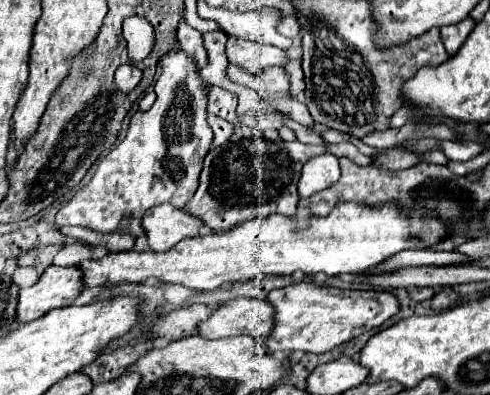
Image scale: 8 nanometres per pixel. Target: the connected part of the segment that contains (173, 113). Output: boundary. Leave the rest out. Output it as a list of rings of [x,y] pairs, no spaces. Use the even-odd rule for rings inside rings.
[[[183,49],[165,51],[159,57],[161,75],[155,83],[157,99],[149,111],[137,111],[131,121],[125,139],[99,163],[93,179],[75,193],[75,197],[57,213],[57,225],[81,225],[93,231],[111,233],[117,229],[133,231],[137,237],[143,235],[141,217],[147,209],[159,203],[173,203],[175,207],[185,207],[185,203],[193,197],[199,185],[199,173],[203,167],[203,159],[209,153],[211,145],[211,127],[207,125],[207,81],[199,77],[199,69],[191,55]],[[125,215],[133,215],[133,221],[127,221]]]

